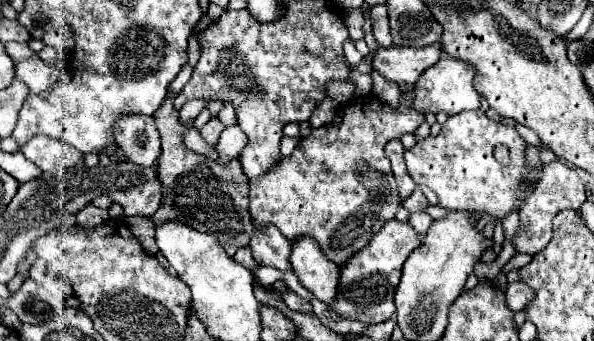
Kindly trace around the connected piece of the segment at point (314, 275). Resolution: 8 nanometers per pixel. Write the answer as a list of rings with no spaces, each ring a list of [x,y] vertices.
[[[311,238],[293,240],[291,246],[291,266],[299,282],[321,302],[333,302],[339,282],[339,266],[327,260],[319,244],[315,244]]]

